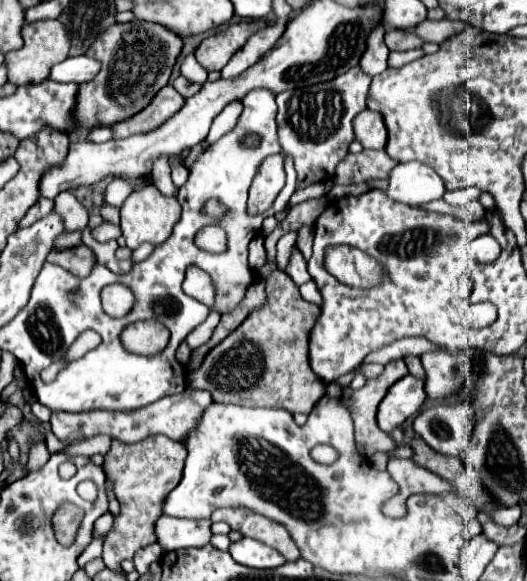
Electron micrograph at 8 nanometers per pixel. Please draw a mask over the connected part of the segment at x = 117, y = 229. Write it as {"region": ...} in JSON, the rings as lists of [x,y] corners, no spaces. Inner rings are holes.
{"region":[[[103,222],[101,226],[97,226],[93,230],[93,238],[99,240],[99,242],[109,242],[109,240],[117,240],[121,236],[121,226],[117,224],[109,224],[109,222]]]}

